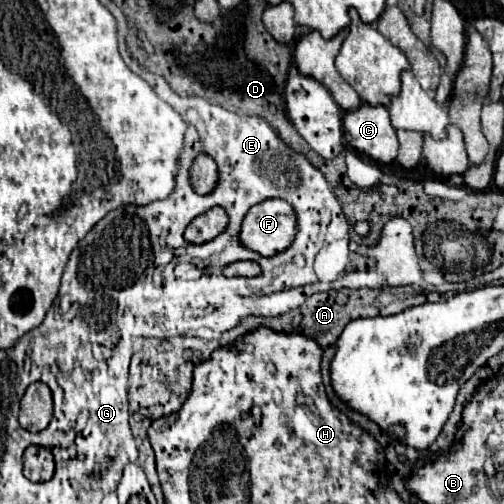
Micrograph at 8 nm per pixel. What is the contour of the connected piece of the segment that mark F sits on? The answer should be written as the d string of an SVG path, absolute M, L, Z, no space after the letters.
M280 198L252 206L240 232L242 244L266 258L284 252L292 238L296 238L296 212Z

